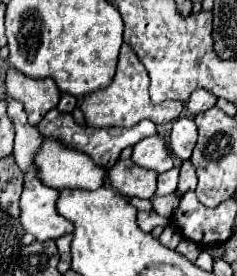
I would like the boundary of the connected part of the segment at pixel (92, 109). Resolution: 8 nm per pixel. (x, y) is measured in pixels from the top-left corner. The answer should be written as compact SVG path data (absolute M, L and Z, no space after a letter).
M124 44L122 50L120 50L118 68L116 68L116 74L114 74L112 82L106 88L100 88L100 90L90 92L90 94L84 96L84 102L82 102L80 108L84 112L86 124L90 124L94 128L110 128L110 126L130 128L144 118L152 120L154 124L168 124L168 122L176 120L182 112L182 102L176 100L176 102L152 104L152 100L148 96L148 86L150 86L150 80L148 80L146 68L138 60L134 50L128 44Z

